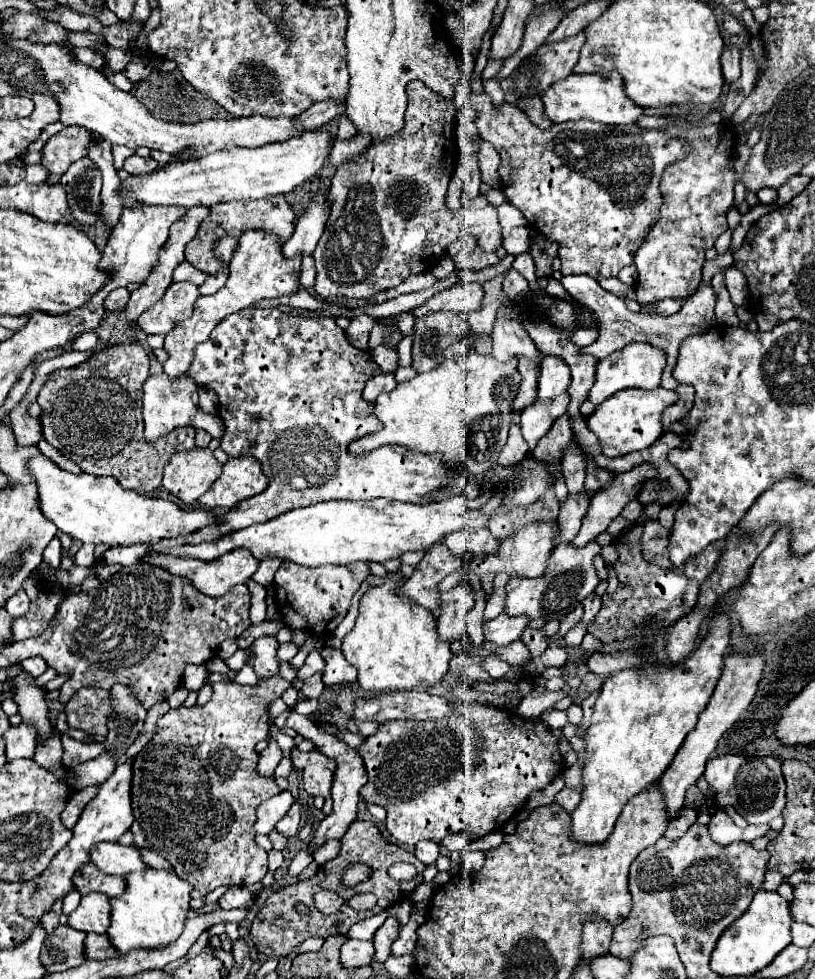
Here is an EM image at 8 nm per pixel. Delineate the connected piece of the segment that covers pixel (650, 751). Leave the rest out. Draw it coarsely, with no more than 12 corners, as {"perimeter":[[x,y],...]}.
{"perimeter":[[729,617],[675,667],[607,677],[569,837],[603,843],[695,729]]}

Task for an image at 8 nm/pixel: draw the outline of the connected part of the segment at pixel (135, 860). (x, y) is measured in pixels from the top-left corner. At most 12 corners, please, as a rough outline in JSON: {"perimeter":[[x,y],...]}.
{"perimeter":[[97,845],[91,861],[107,875],[149,869],[137,847]]}

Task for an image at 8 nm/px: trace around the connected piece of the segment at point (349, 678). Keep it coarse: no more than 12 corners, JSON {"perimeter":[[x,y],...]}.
{"perimeter":[[321,649],[327,687],[353,685],[357,669],[341,651]]}

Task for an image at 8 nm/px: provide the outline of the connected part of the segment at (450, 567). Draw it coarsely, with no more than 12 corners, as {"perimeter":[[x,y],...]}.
{"perimeter":[[443,543],[397,589],[439,619],[439,581],[463,565]]}

